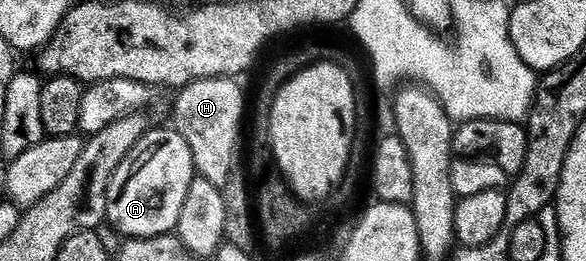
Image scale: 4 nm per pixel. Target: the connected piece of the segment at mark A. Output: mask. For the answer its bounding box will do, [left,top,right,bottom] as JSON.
[106,130,196,238]

